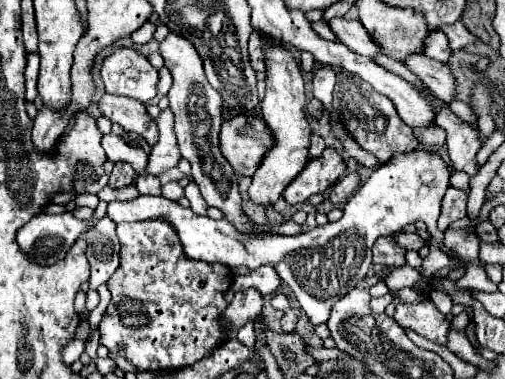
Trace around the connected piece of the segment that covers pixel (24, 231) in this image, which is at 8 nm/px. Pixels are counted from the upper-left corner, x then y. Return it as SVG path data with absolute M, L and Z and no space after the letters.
M37 213L17 231L17 243L25 257L39 265L55 265L65 259L71 245L85 231L87 223L73 215Z

